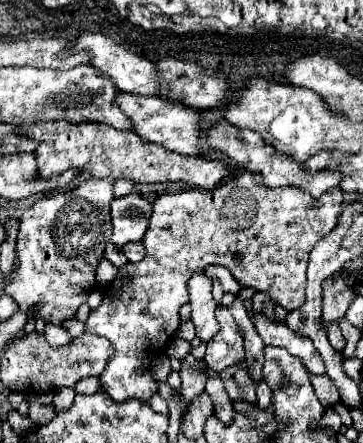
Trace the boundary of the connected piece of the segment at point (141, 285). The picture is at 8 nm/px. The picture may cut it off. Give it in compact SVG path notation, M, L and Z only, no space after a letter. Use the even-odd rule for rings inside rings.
M239 170L237 174L223 178L223 182L219 182L219 186L213 190L193 188L159 196L153 202L153 216L147 234L143 236L143 246L147 250L145 260L119 268L119 274L105 290L103 304L97 310L91 310L85 324L85 332L105 336L113 346L113 356L99 376L101 390L115 402L123 402L127 398L149 400L159 392L157 380L151 374L151 362L161 352L165 352L165 348L175 338L175 332L181 324L179 308L189 302L187 280L195 272L205 272L205 268L211 264L225 266L239 284L269 294L289 312L303 306L309 252L335 228L341 206L343 192L339 188L327 190L321 194L321 198L311 198L311 194L297 188L267 188L259 174L247 170Z

